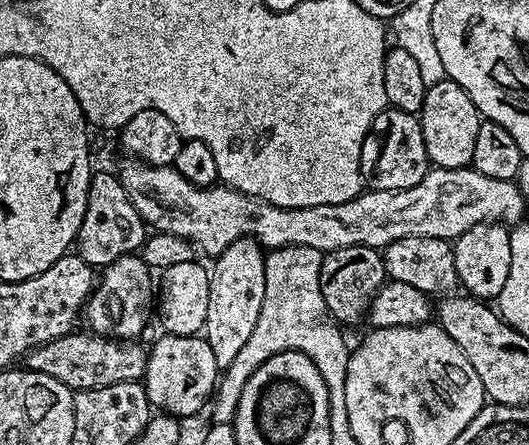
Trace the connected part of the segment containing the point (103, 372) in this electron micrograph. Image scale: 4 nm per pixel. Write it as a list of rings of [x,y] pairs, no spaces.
[[[72,332],[65,336],[57,336],[57,340],[49,340],[37,348],[33,348],[28,354],[23,355],[21,359],[22,365],[33,372],[53,376],[53,380],[61,380],[61,384],[65,384],[72,392],[105,388],[109,384],[121,384],[122,382],[138,382],[142,379],[144,372],[147,370],[148,351],[146,345],[142,346],[142,341],[113,338],[94,332],[79,333]]]

